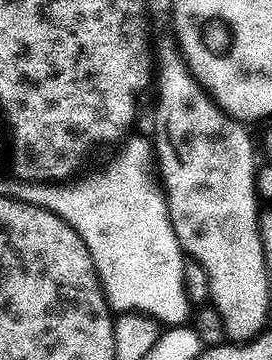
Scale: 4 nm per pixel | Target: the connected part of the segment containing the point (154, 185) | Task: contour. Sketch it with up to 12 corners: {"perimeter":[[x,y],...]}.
{"perimeter":[[131,141],[105,173],[22,197],[86,243],[108,299],[183,326],[186,254]]}

